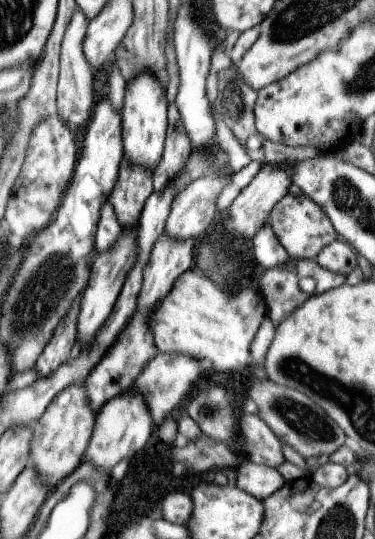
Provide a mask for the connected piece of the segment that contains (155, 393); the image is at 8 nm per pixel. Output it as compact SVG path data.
M178 352L158 353L146 362L132 384L133 389L142 394L153 424L158 425L165 416L171 414L171 410L175 410L177 404L181 404L181 398L187 394L189 386L199 378L205 367L206 364L201 364L196 358Z

